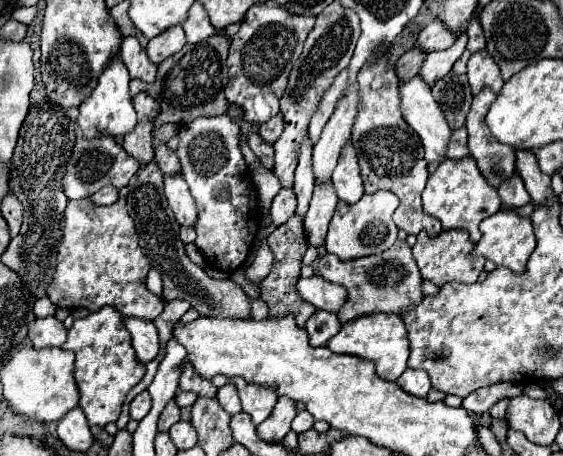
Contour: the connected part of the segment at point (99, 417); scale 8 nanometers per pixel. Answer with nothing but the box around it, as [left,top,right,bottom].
[62,307,146,427]

